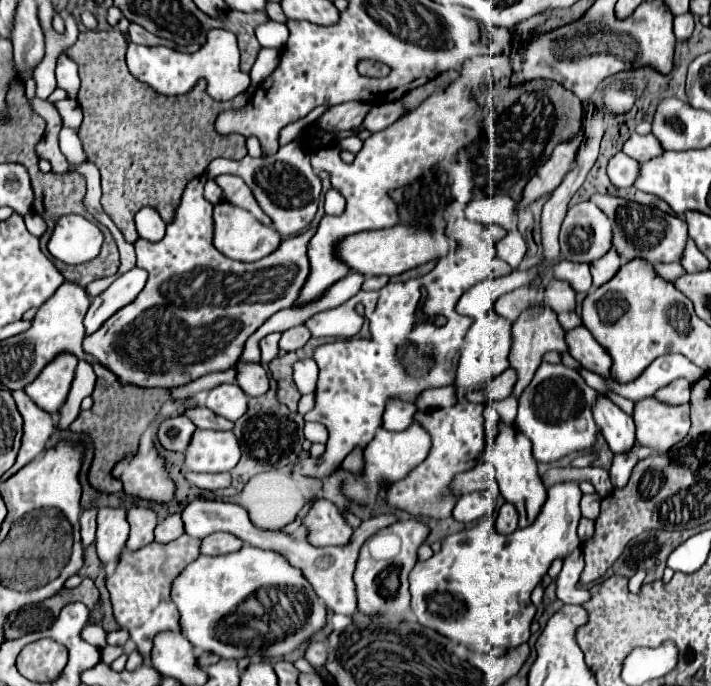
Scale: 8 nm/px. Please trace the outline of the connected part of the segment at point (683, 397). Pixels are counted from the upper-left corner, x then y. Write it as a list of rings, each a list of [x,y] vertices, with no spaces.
[[[676,379],[670,385],[662,387],[656,395],[656,399],[666,401],[670,405],[680,405],[680,403],[688,403],[690,401],[690,381],[686,379]]]

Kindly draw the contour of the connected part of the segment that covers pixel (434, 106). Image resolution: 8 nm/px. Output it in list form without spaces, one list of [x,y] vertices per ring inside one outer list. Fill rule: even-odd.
[[[476,57],[468,61],[462,69],[462,77],[458,77],[444,93],[434,93],[428,97],[418,109],[392,123],[388,129],[372,133],[364,147],[358,151],[352,163],[342,163],[340,147],[326,147],[312,153],[312,167],[324,169],[332,175],[332,187],[346,199],[346,209],[342,215],[332,217],[324,215],[316,235],[308,243],[310,257],[310,277],[302,289],[302,295],[296,303],[308,303],[320,297],[332,283],[350,273],[342,261],[334,257],[334,243],[342,237],[368,229],[394,227],[398,223],[396,205],[390,199],[390,191],[396,187],[406,187],[414,179],[418,179],[426,169],[436,165],[448,151],[448,147],[464,133],[472,133],[472,139],[480,135],[484,109],[480,103],[472,99],[472,93],[486,81],[498,83],[500,77],[510,73],[510,61],[506,57]]]

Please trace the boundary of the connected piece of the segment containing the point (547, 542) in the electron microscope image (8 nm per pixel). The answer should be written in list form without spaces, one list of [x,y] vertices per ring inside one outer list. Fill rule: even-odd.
[[[576,481],[556,483],[548,489],[548,499],[542,505],[540,515],[526,529],[502,535],[496,531],[492,521],[482,521],[472,529],[448,535],[442,541],[442,549],[434,553],[428,561],[418,561],[410,571],[410,593],[412,593],[412,613],[420,625],[432,627],[438,633],[466,645],[472,651],[482,651],[490,655],[502,655],[510,647],[518,647],[530,637],[530,623],[534,619],[536,607],[530,601],[532,589],[542,581],[550,563],[558,557],[568,557],[580,539],[576,527],[580,521],[580,497],[582,491]]]

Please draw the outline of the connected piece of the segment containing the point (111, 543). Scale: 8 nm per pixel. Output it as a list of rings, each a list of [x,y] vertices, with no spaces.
[[[102,507],[98,511],[98,531],[96,531],[96,549],[102,563],[112,569],[118,563],[120,553],[124,551],[130,525],[126,521],[126,509],[122,507]]]

